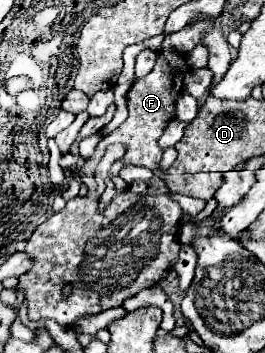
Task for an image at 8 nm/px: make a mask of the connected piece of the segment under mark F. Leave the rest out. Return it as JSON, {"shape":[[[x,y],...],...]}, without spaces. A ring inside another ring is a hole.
{"shape":[[[206,18],[206,20],[200,20],[196,26],[188,26],[188,28],[182,28],[180,32],[168,34],[164,38],[162,52],[158,54],[158,62],[152,68],[152,72],[132,84],[132,88],[128,92],[128,118],[126,118],[126,122],[122,122],[112,134],[108,134],[100,142],[100,148],[108,148],[114,142],[126,144],[128,152],[120,160],[120,168],[124,164],[134,164],[134,166],[144,166],[144,168],[156,170],[160,166],[162,148],[158,146],[158,138],[162,136],[168,120],[174,118],[176,96],[182,92],[182,80],[184,80],[184,74],[188,72],[186,54],[196,44],[200,44],[202,32],[206,26],[210,26],[210,22],[212,22],[212,18]]]}

